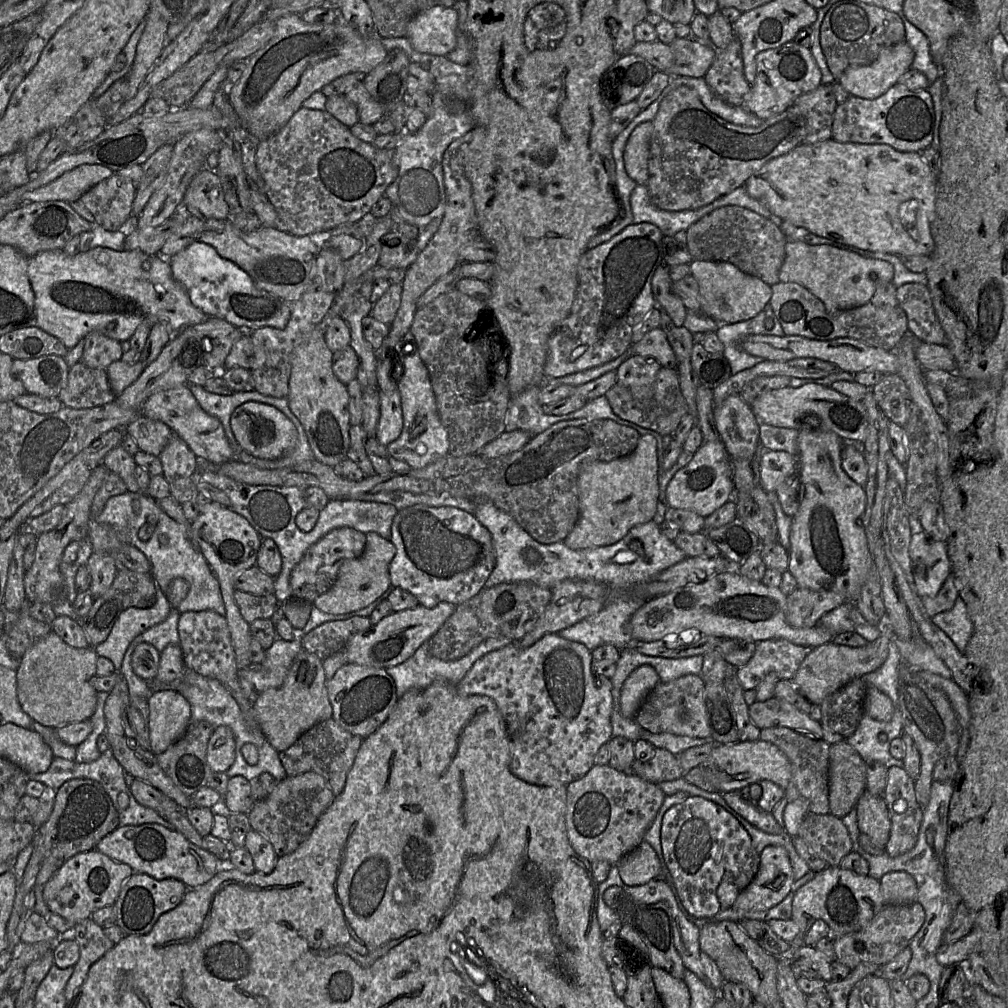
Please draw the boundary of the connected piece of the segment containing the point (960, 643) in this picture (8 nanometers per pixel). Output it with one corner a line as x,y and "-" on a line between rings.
958,596
950,610
933,616
931,622
951,639
961,653
964,653
974,626
963,599

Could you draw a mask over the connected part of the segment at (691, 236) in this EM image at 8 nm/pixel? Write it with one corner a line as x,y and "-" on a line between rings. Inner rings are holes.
726,205
703,216
686,231
688,250
694,260
730,262
742,272
758,277
770,286
780,282
779,272
785,258
787,239
774,220
767,219
742,206

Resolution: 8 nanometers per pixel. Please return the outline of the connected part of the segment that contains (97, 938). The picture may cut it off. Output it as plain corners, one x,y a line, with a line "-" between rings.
91,917
75,924
68,936
77,942
80,955
64,989
67,1003
73,999
76,990
85,981
92,964
115,945
104,934
103,928
95,923

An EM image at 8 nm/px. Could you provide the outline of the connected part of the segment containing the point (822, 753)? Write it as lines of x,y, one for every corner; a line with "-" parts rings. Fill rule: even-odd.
786,727
761,729
760,739
777,746
785,754
791,765
792,776
785,789
785,798
788,801
805,803
811,814
830,814
829,754
831,745

